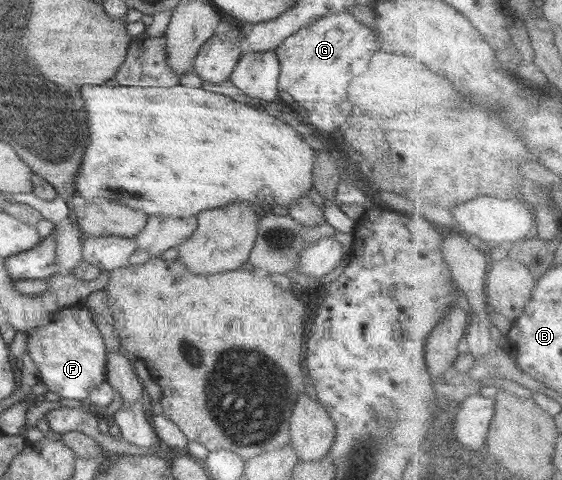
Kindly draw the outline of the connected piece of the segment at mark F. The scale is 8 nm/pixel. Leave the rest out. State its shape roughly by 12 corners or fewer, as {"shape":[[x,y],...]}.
{"shape":[[83,303],[28,334],[40,382],[87,401],[107,350]]}

